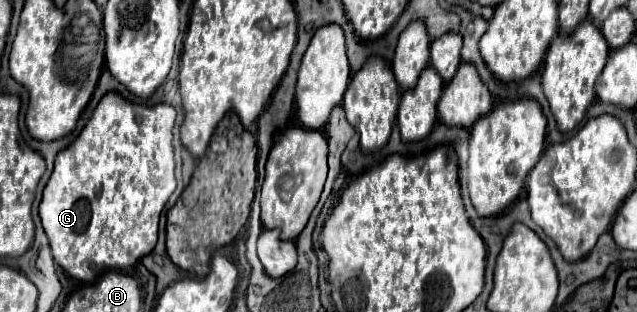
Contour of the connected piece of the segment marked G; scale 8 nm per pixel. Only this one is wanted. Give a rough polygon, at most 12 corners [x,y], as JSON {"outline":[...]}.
{"outline":[[106,93],[56,155],[40,219],[74,279],[158,241],[168,103]]}

